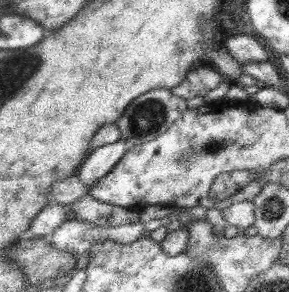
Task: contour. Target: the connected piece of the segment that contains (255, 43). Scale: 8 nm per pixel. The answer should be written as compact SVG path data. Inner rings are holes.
M233 32L229 39L222 40L222 42L229 56L241 66L248 62L265 62L267 60L264 44L259 38L253 38L253 35Z

